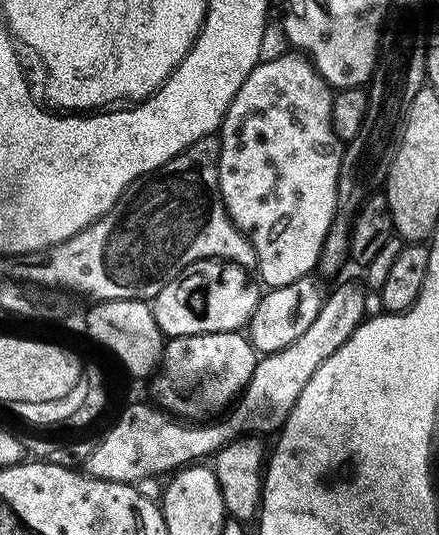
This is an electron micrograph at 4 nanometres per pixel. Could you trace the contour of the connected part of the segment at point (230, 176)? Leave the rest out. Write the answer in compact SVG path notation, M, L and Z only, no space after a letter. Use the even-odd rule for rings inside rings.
M286 52L268 61L260 60L249 71L217 130L220 143L217 193L231 221L254 247L258 256L257 273L268 288L288 286L318 266L321 247L335 215L336 181L344 151L331 126L331 86L304 54Z

